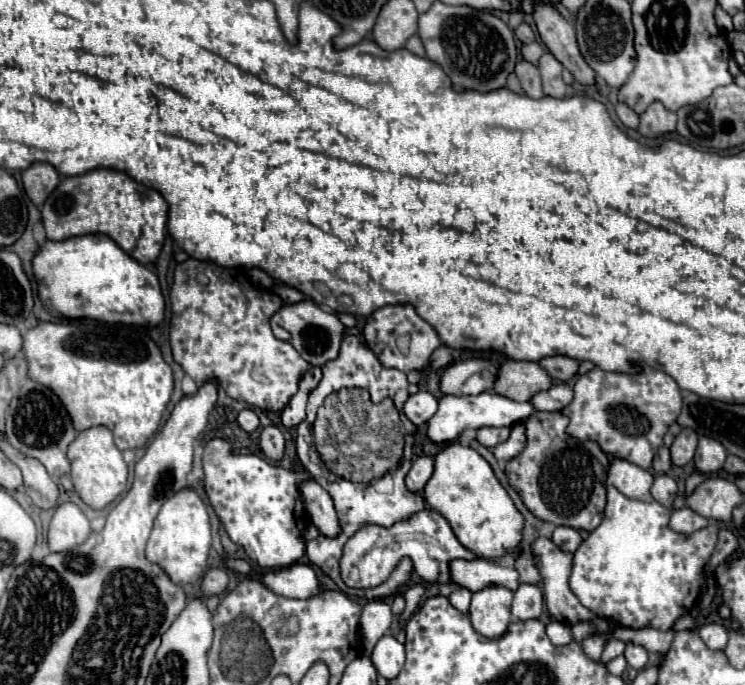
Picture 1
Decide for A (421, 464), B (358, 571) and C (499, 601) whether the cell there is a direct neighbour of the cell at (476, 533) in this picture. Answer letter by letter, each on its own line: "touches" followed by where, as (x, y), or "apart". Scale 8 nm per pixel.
A: touches (430, 477)
B: touches (452, 530)
C: apart

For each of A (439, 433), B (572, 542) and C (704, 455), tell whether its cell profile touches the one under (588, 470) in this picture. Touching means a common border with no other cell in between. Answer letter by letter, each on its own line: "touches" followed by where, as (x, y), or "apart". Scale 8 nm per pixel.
A: touches (528, 417)
B: touches (569, 526)
C: apart

